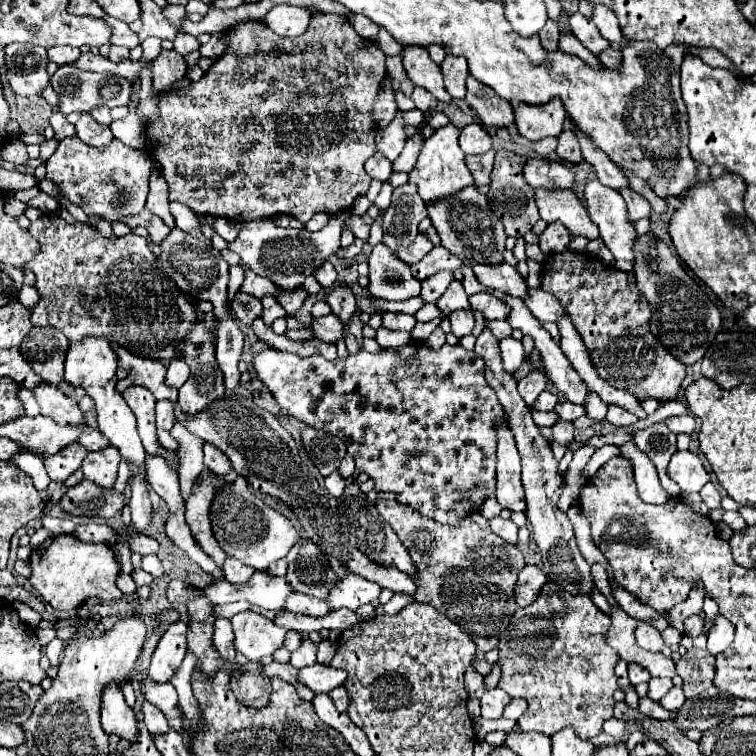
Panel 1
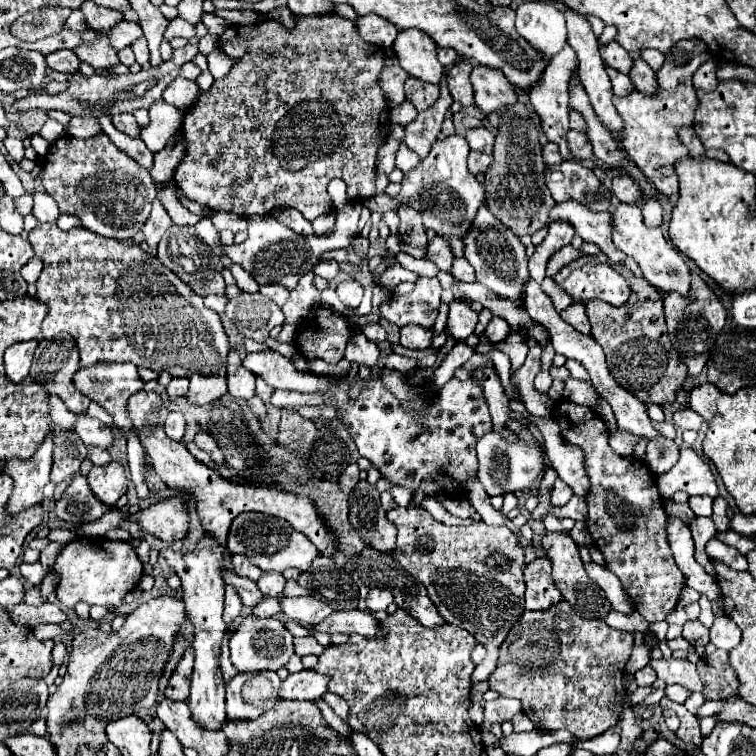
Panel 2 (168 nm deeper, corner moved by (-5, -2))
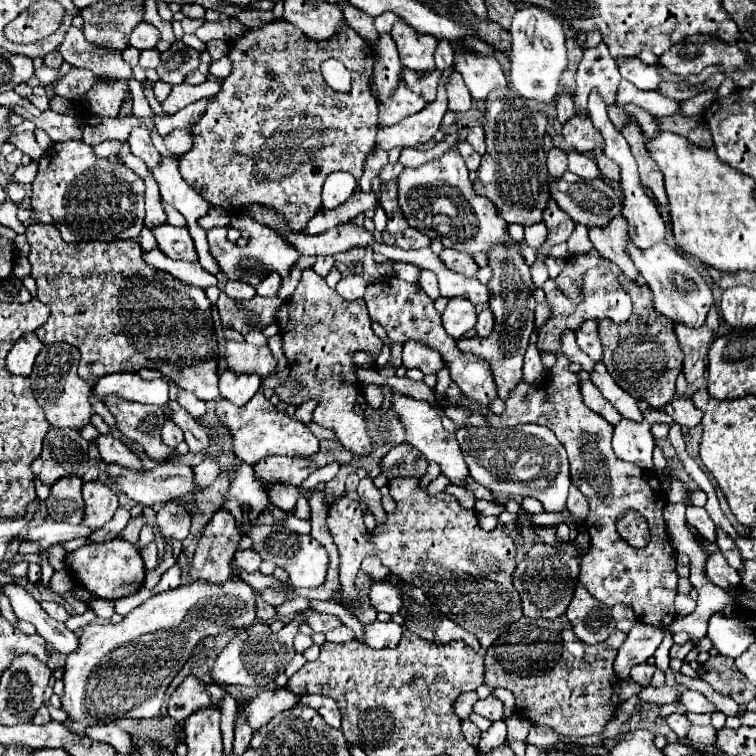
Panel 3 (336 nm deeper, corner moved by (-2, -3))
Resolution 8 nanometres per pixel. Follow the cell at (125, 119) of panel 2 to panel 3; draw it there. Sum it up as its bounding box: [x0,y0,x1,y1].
[129,126,161,170]

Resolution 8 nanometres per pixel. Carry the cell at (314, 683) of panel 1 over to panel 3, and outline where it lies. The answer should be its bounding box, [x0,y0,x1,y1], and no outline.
[243,688,299,730]

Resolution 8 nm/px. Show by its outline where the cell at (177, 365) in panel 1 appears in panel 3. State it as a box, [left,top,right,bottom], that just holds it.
[179,390,205,420]

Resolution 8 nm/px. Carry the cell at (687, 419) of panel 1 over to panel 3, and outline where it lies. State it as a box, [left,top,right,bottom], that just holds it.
[663,398,701,428]

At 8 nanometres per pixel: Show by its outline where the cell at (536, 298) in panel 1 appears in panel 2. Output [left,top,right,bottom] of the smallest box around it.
[560,303,590,335]

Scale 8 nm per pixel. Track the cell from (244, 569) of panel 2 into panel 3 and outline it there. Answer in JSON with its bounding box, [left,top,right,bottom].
[235,550,261,572]

